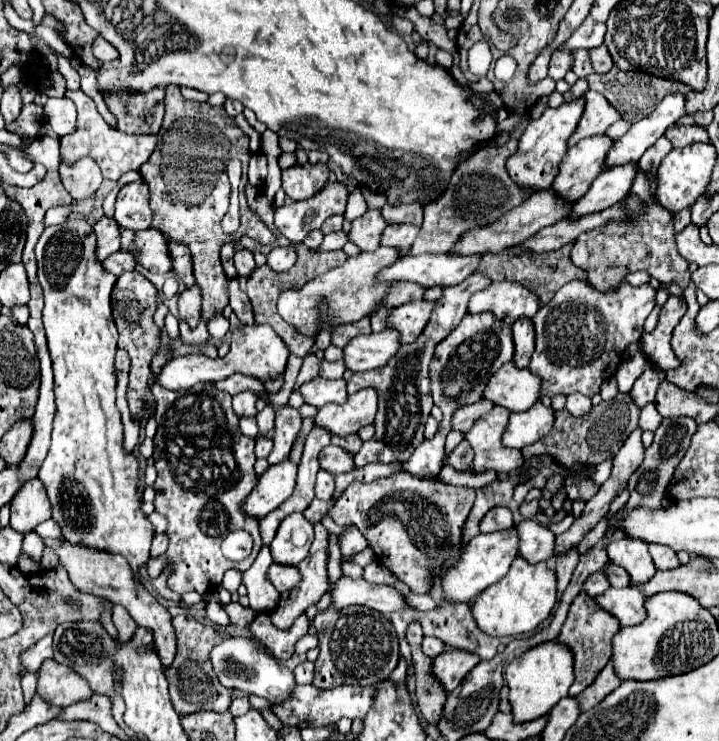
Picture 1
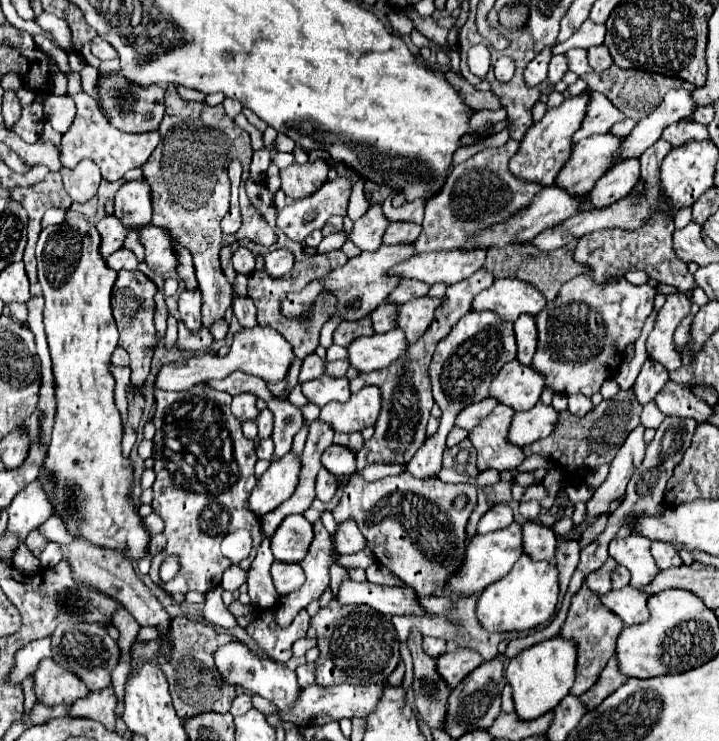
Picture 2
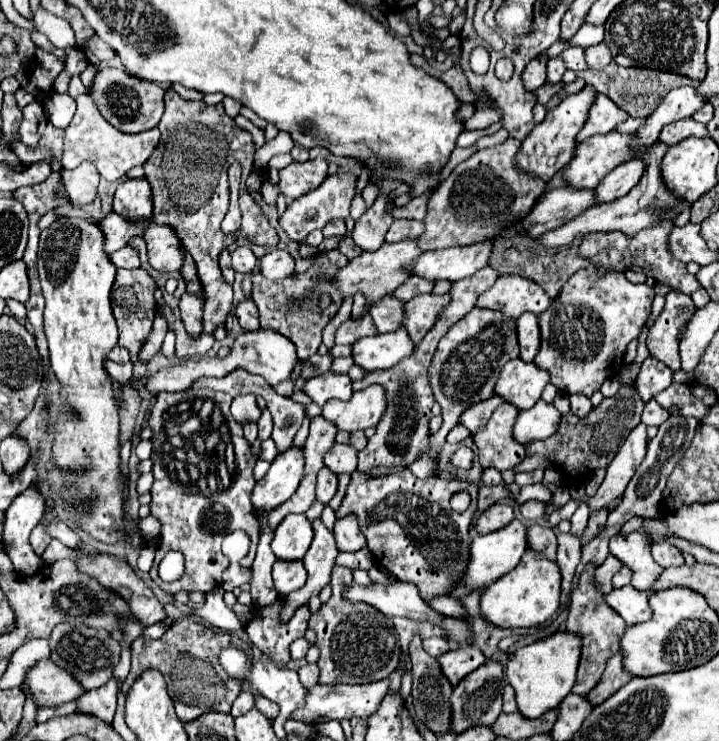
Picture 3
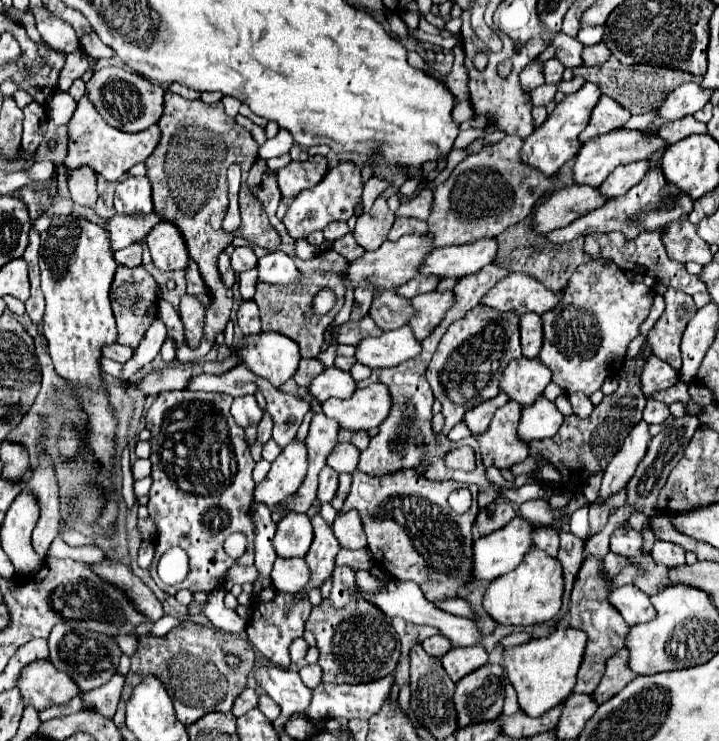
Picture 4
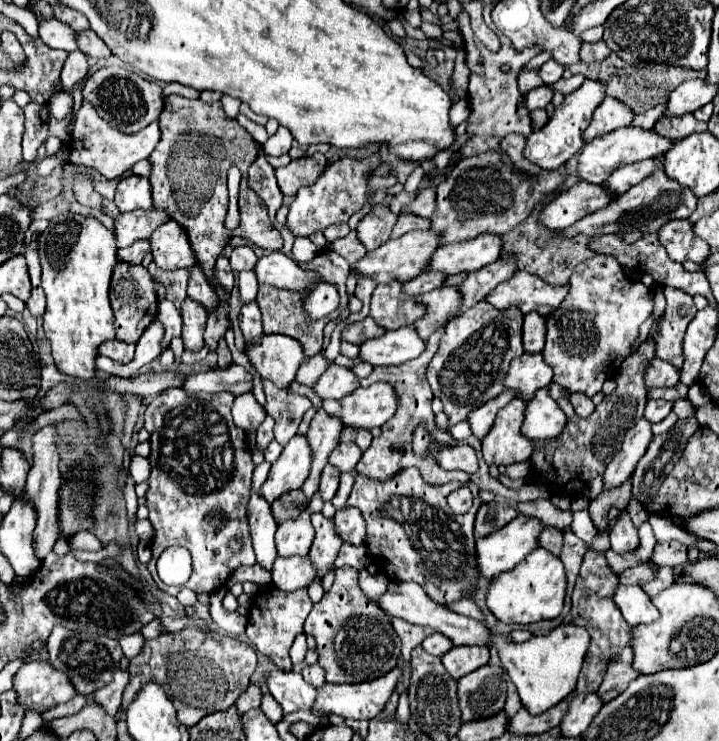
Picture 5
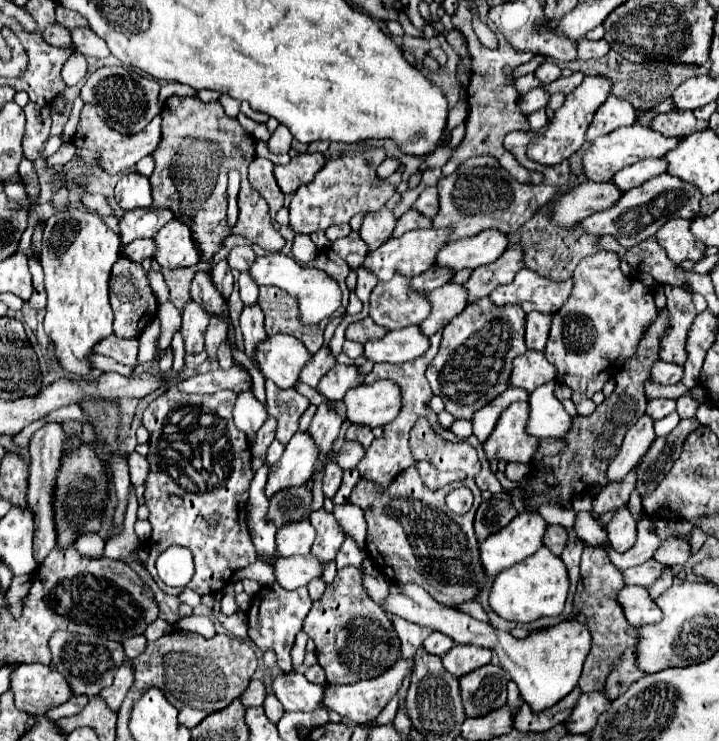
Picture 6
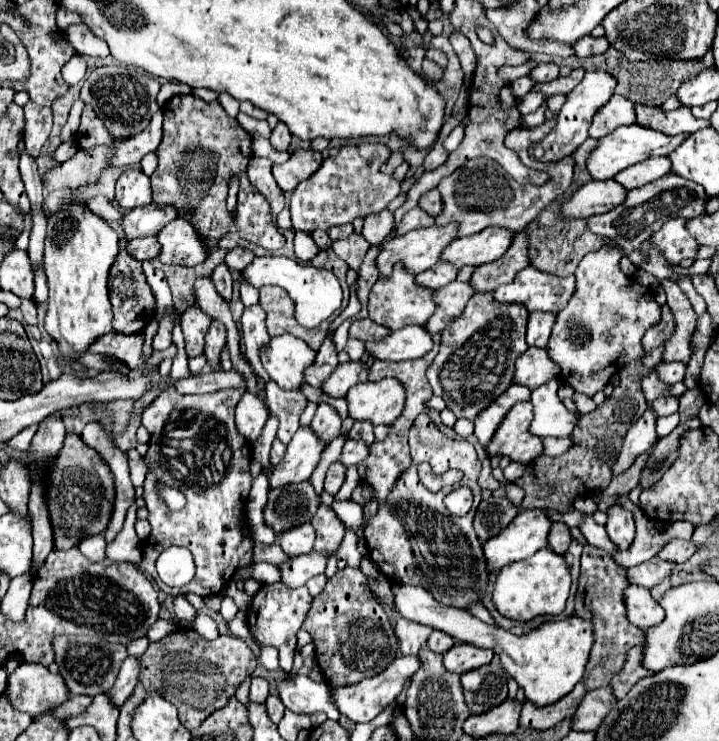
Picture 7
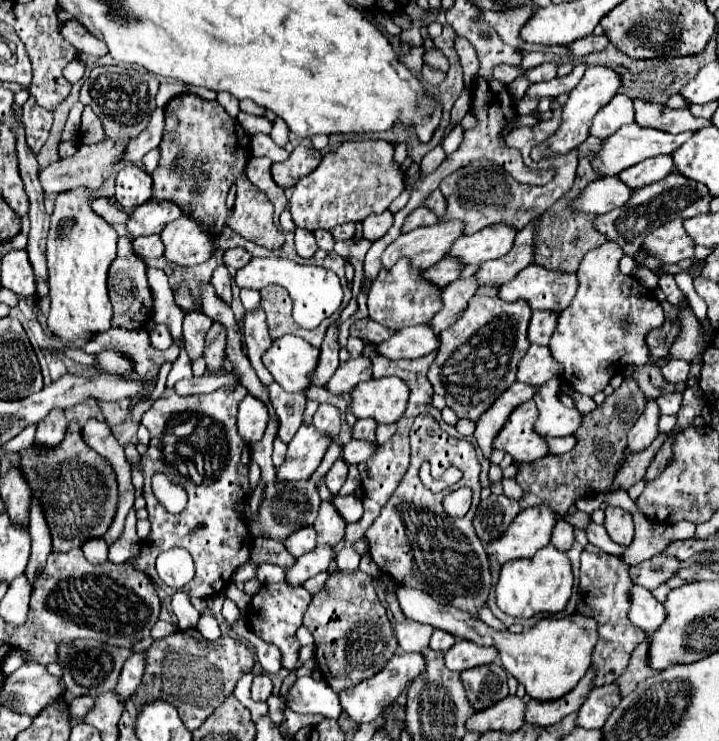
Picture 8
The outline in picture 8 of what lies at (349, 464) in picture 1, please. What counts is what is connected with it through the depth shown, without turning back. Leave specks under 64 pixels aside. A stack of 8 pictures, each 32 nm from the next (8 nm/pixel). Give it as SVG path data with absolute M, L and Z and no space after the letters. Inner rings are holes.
M350 440L344 450L342 450L342 460L346 464L360 464L364 462L370 454L374 454L374 446L372 442L362 442L362 440Z

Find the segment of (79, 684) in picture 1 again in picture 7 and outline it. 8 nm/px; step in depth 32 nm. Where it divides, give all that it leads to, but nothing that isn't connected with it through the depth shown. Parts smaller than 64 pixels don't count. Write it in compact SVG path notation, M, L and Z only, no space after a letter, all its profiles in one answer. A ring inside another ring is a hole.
M24 662L10 674L4 694L16 710L36 718L66 702L68 686L60 674L52 674L46 666Z

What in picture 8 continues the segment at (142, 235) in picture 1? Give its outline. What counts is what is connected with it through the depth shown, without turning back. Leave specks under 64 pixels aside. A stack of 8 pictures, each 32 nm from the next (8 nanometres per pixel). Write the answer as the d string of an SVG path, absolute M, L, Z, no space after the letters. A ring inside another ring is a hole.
M178 218L170 222L162 232L164 258L180 266L196 266L210 258L216 250L216 238L208 230L202 230L200 222L192 218Z

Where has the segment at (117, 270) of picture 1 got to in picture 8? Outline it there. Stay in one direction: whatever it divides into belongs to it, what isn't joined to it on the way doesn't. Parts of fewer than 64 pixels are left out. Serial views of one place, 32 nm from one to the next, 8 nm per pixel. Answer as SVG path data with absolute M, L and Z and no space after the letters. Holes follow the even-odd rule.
M158 234L152 236L142 236L132 240L132 250L138 258L148 260L148 258L160 258L162 256L162 242L158 242Z

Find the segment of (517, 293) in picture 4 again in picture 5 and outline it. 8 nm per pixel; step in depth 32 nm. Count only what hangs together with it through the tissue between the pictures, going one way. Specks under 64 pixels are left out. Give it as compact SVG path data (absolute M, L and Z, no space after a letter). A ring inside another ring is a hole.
M516 272L510 280L500 282L484 300L498 310L508 310L516 306L522 310L522 314L538 312L546 316L550 310L554 310L554 306L562 304L566 288L568 284L552 288L546 286L540 278L534 278L534 274Z

